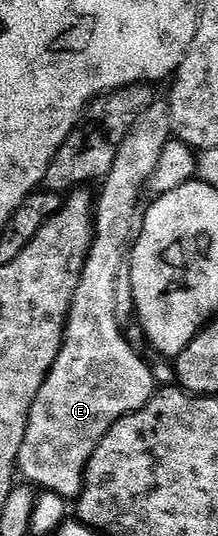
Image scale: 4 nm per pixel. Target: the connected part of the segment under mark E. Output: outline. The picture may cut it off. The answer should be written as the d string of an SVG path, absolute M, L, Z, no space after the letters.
M154 100L137 116L137 122L115 155L115 163L111 163L111 171L103 178L101 194L96 194L93 242L83 263L79 287L75 287L75 299L65 324L65 342L61 344L59 355L31 407L27 435L23 435L23 447L17 460L20 476L38 490L54 492L66 499L80 497L81 488L85 485L85 468L91 455L95 455L95 447L99 447L103 435L107 435L107 431L111 431L119 419L139 411L153 398L155 380L151 365L133 350L132 343L121 330L124 329L123 322L115 315L115 283L119 275L126 272L127 258L132 254L133 244L141 233L141 189L143 193L143 188L159 163L159 155L163 155L163 147L167 147L173 136L173 120L168 104L164 100Z

